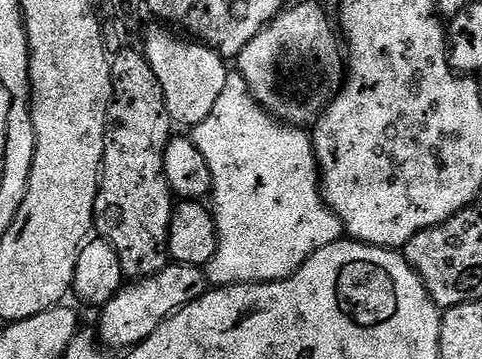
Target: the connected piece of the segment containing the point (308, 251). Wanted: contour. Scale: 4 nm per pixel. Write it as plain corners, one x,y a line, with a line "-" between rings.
230,72
215,108
211,108
211,116
192,127
191,137
195,148
203,152
213,177
211,209
217,222
217,247
207,267
210,287
278,282
289,278
319,248
342,241
339,216
323,200
312,137
304,129
286,126
264,109
241,73

